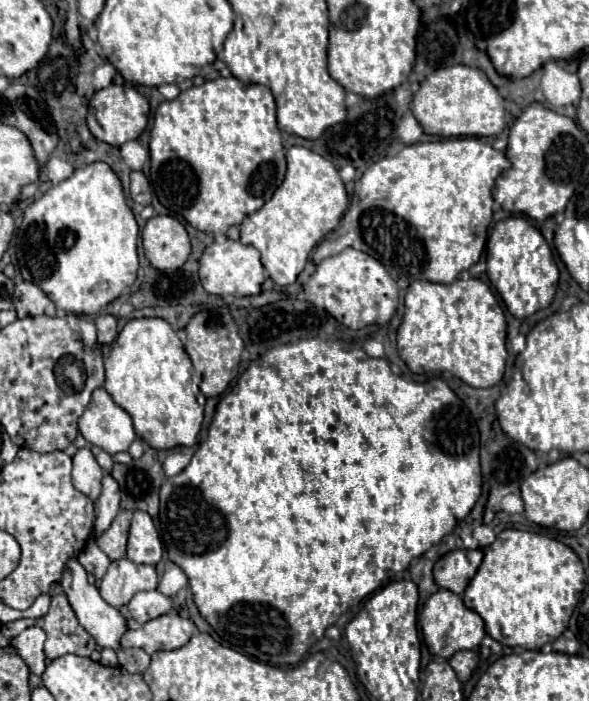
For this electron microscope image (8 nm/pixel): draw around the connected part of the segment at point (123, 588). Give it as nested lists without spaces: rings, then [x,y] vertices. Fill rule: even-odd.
[[[128,559],[112,561],[100,583],[100,595],[112,607],[128,605],[138,591],[156,589],[158,575],[154,565],[136,565]]]

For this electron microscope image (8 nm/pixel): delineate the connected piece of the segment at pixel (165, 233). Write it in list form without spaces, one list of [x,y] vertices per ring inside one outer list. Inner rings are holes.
[[[154,215],[142,229],[142,247],[150,265],[158,271],[180,269],[190,255],[190,239],[184,225],[171,215]]]

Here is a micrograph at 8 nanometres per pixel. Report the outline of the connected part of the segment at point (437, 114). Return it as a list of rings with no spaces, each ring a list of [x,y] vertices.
[[[468,65],[442,67],[426,77],[414,95],[412,113],[424,133],[440,137],[490,137],[502,133],[506,127],[504,99],[498,89],[488,81],[484,71]]]

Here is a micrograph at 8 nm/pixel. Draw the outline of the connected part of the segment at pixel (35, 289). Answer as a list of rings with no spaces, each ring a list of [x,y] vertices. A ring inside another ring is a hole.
[[[28,281],[16,285],[12,301],[20,319],[28,315],[56,315],[54,303],[48,299],[48,295],[38,285]]]

